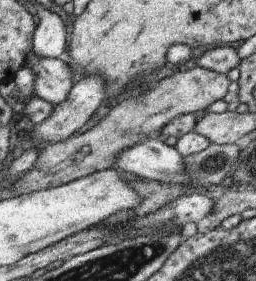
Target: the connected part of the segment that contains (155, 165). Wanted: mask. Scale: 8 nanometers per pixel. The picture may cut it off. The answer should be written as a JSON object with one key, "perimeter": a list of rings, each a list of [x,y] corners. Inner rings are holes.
{"perimeter":[[[148,139],[131,146],[116,157],[113,166],[140,180],[182,185],[187,180],[183,158],[160,139]]]}

